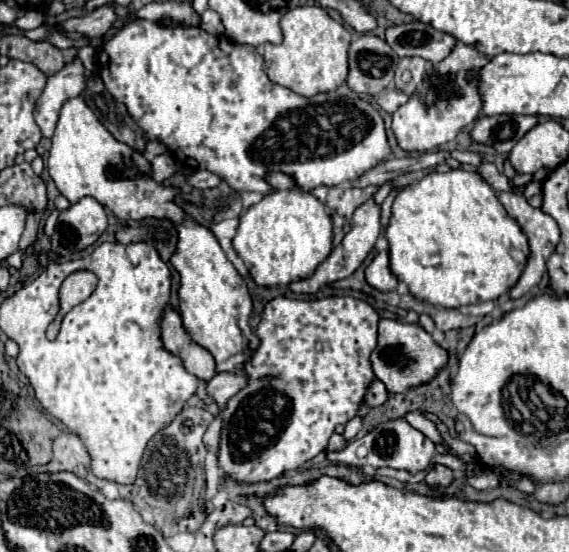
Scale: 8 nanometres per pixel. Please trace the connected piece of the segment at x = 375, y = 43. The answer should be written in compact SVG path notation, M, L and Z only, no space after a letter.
M362 34L350 44L348 86L358 94L376 96L394 80L398 54L374 34Z

